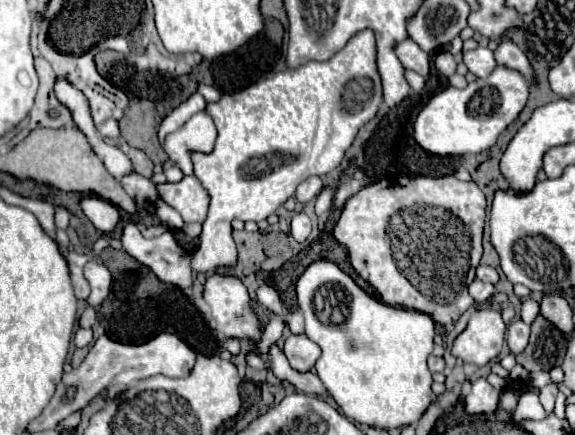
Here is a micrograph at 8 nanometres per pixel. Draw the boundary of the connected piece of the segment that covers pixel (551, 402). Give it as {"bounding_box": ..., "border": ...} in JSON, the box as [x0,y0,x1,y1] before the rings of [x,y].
{"bounding_box":[539,383,559,413],"border":[[[549,383],[547,387],[543,387],[543,389],[539,391],[541,405],[545,407],[545,411],[547,411],[547,413],[551,413],[551,411],[554,410],[557,391],[559,391],[559,389],[557,389],[557,385],[555,385],[555,383]]]}

